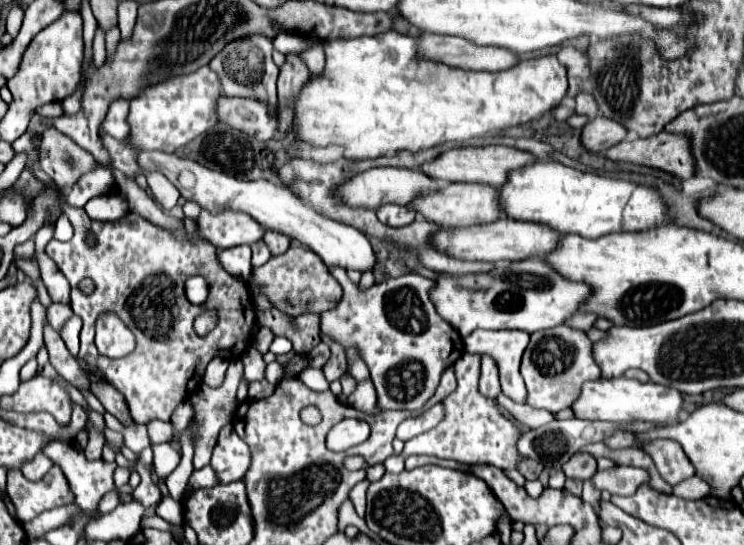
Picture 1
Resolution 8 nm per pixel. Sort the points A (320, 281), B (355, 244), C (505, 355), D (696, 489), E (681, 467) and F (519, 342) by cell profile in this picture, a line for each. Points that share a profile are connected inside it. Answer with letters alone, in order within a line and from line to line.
A
B
C F
D
E

